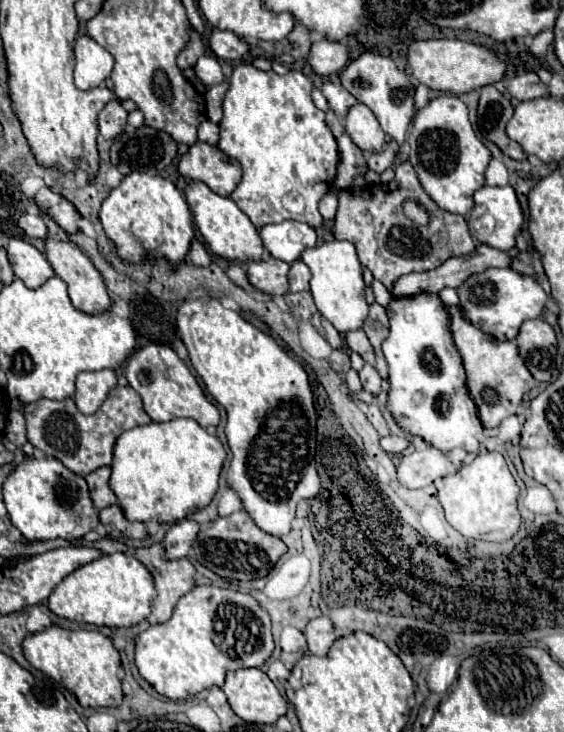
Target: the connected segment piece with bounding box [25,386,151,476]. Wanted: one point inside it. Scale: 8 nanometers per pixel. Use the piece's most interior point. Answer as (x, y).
(83, 443)

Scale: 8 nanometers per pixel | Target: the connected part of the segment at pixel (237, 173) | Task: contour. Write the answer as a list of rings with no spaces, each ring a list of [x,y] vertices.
[[[197,142],[179,160],[179,172],[185,178],[205,182],[215,194],[229,196],[241,182],[241,166],[225,156],[217,146]]]

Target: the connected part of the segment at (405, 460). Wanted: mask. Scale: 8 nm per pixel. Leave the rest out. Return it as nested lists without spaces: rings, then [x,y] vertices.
[[[427,446],[425,450],[415,450],[401,458],[397,478],[407,488],[423,488],[433,484],[433,480],[455,472],[455,464],[441,450]]]

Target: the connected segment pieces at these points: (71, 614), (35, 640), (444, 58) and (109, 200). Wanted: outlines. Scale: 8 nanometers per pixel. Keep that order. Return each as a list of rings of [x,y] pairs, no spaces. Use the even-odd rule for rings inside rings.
[[[115,552],[101,556],[77,570],[55,586],[47,604],[51,612],[79,624],[119,626],[129,628],[149,616],[149,606],[155,598],[155,582],[151,572],[131,554]]]
[[[49,626],[41,632],[25,636],[23,656],[27,662],[37,668],[39,672],[47,674],[55,682],[63,684],[71,690],[83,708],[105,708],[105,706],[119,706],[123,700],[121,680],[119,680],[119,652],[111,644],[107,636],[95,630],[65,630],[61,626]]]
[[[441,38],[441,40],[413,42],[409,46],[409,68],[411,68],[411,76],[417,82],[421,82],[433,90],[463,94],[463,92],[479,90],[487,84],[495,84],[495,82],[503,80],[507,64],[503,60],[499,60],[495,56],[495,52],[491,52],[485,46],[465,42],[465,40]]]
[[[145,172],[127,174],[117,188],[113,188],[101,204],[99,218],[107,238],[119,246],[123,258],[139,258],[139,254],[161,256],[175,266],[185,260],[193,240],[193,216],[183,198],[183,192],[163,176],[149,176]]]

